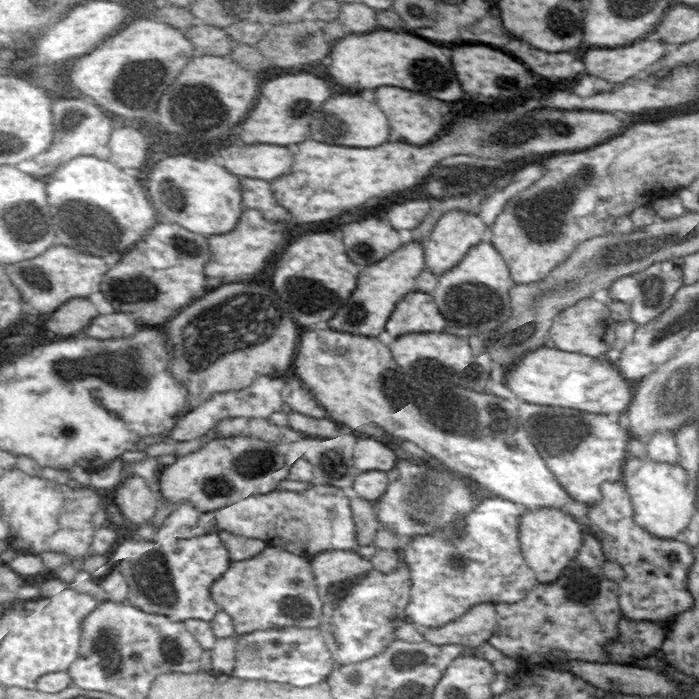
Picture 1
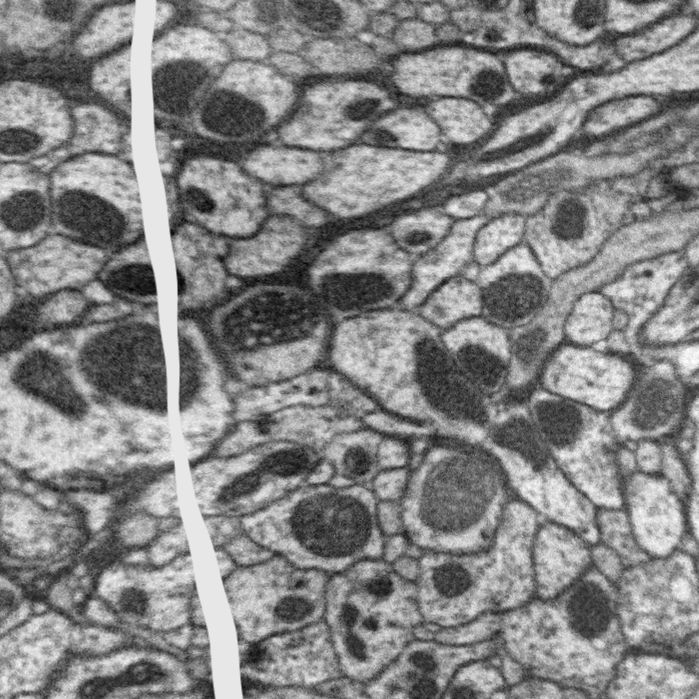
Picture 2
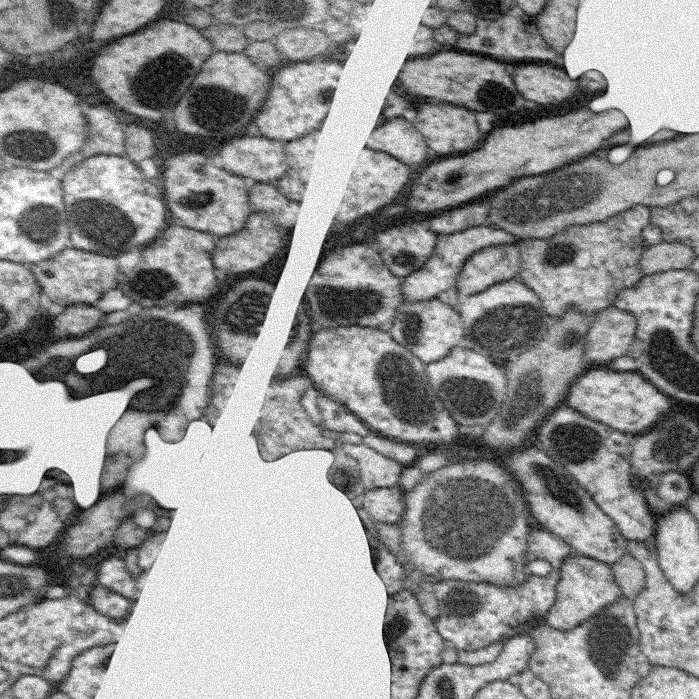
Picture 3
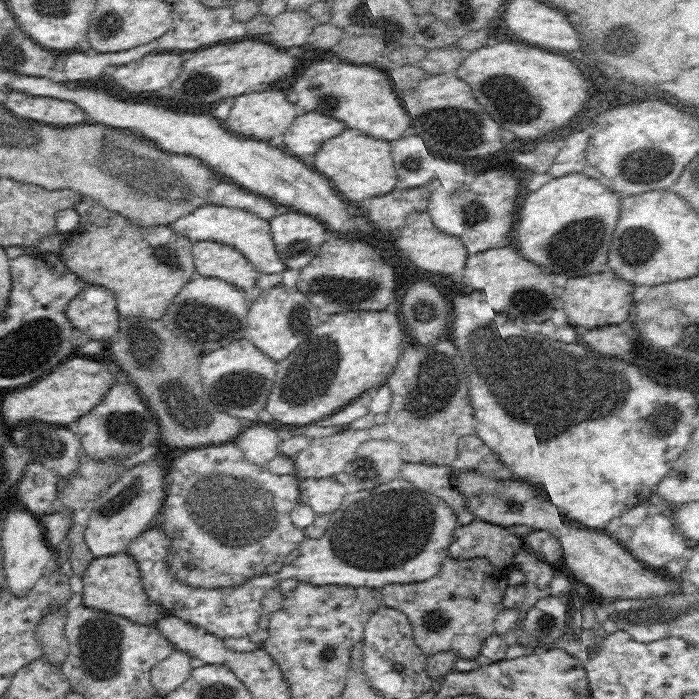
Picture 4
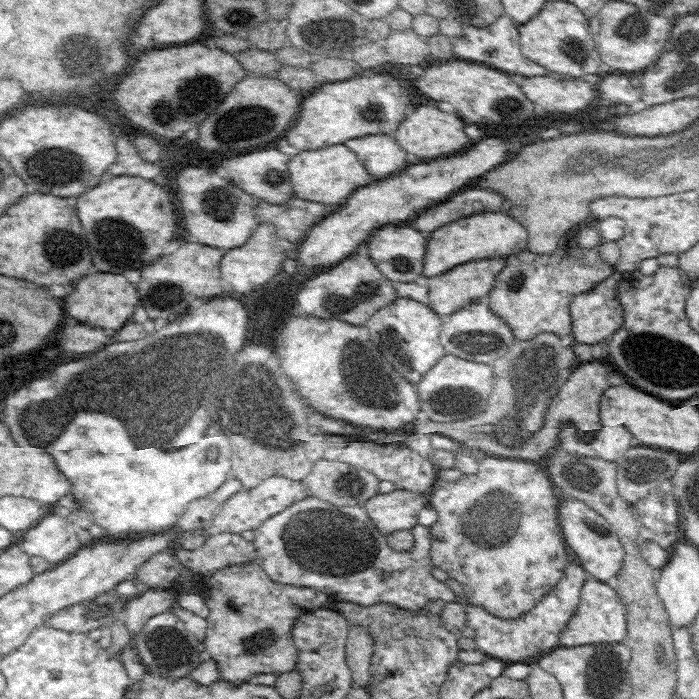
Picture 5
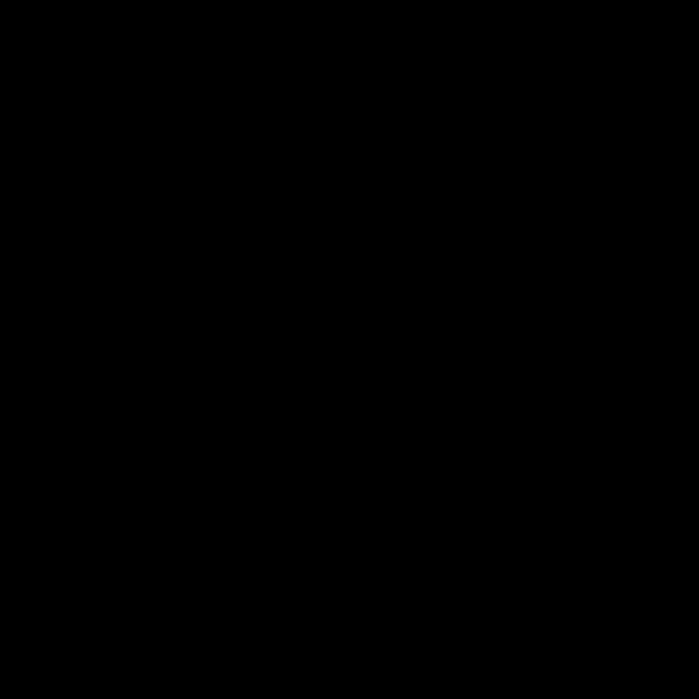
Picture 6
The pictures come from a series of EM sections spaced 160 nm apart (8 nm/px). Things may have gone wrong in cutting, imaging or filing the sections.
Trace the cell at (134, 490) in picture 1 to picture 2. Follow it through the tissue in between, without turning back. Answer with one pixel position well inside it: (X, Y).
(137, 531)

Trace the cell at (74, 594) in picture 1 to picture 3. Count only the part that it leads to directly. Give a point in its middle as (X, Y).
(42, 640)

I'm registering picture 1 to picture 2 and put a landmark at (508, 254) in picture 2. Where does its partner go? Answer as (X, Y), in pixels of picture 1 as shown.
(469, 271)

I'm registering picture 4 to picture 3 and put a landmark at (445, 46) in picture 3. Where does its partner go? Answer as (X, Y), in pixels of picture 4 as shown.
(270, 28)

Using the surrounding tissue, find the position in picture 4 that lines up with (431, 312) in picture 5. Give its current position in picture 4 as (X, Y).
(255, 304)

